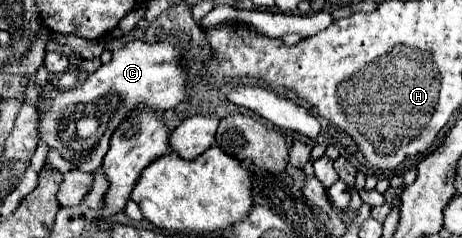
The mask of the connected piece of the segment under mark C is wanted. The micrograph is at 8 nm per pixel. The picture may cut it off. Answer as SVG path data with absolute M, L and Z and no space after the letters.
M142 39L106 41L112 59L94 71L84 85L76 89L58 89L52 83L38 85L38 139L48 147L62 151L62 157L76 163L80 171L94 173L110 147L114 129L132 113L132 109L172 109L186 99L186 73L180 61L180 49L170 43L148 45Z

